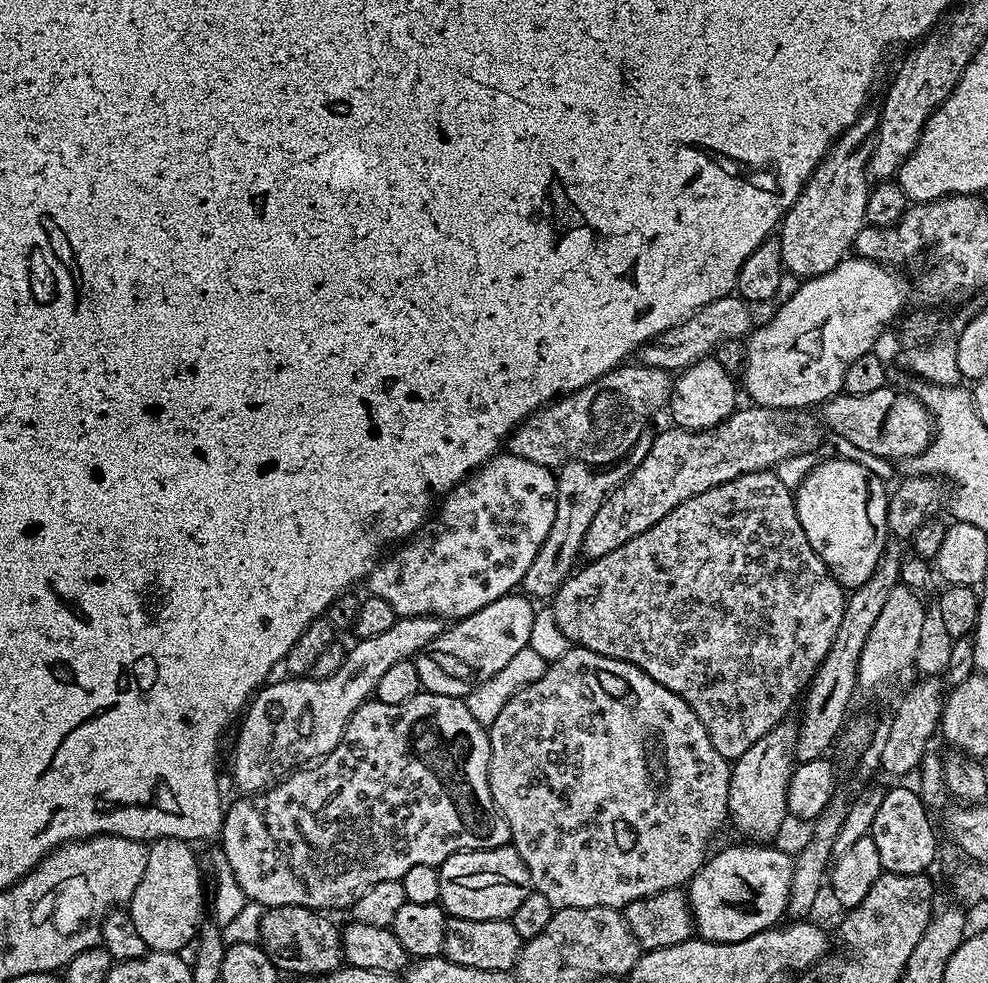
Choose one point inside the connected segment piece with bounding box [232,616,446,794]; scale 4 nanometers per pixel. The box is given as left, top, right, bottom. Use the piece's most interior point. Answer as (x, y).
(289, 725)

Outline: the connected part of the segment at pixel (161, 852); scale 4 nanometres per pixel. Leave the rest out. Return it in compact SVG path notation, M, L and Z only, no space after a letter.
M165 836L148 844L146 874L142 874L142 882L138 882L138 890L134 890L126 908L132 925L142 934L145 949L179 953L184 950L180 948L197 939L206 916L206 892L204 896L204 888L200 885L202 865L192 848L187 840Z

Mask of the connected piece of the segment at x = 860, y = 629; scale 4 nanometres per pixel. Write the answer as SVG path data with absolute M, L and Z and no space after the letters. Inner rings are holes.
M889 547L881 554L874 574L862 582L862 586L851 589L850 595L844 601L842 622L838 626L838 634L834 634L834 642L826 654L826 658L816 669L810 687L803 693L804 713L798 719L796 729L796 750L794 753L797 761L819 760L825 755L828 747L837 743L838 737L849 719L848 707L852 704L852 694L857 691L856 670L862 656L862 646L866 638L870 638L870 629L882 611L886 597L890 590L894 590L900 583L900 562L902 552Z

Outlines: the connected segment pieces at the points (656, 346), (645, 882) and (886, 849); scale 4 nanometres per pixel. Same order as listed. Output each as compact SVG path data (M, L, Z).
M736 294L718 298L699 308L678 326L646 341L638 350L639 363L646 368L663 368L669 374L690 368L699 360L711 357L719 344L743 341L754 328L751 310L753 309Z
M579 646L569 647L568 652L562 654L562 658L551 661L547 665L542 678L538 678L536 682L530 682L524 689L518 690L516 694L509 698L509 701L499 711L498 718L494 719L488 728L488 741L490 742L490 762L488 763L490 794L494 798L498 810L504 815L506 822L510 826L510 834L512 835L511 847L515 848L516 853L522 858L522 862L532 879L533 889L543 894L546 902L550 902L553 910L558 908L614 908L622 910L626 905L638 898L646 898L647 896L658 894L662 890L670 890L671 888L687 885L694 873L703 866L706 857L709 855L710 849L708 847L711 846L712 839L716 836L716 831L723 826L724 820L726 824L726 821L729 819L728 795L730 794L730 774L732 773L729 760L722 754L718 754L718 750L714 750L714 742L710 742L710 734L706 730L706 726L702 726L702 722L698 722L698 714L694 714L694 710L690 710L690 706L685 700L678 698L678 694L666 690L666 686L654 682L654 678L647 676L641 668L633 664L627 664L625 660L615 660L609 656L603 656Z
M892 788L884 792L882 806L874 814L871 837L878 846L880 867L884 872L919 876L927 873L936 858L936 834L932 830L929 809L920 799L919 791L908 788Z

